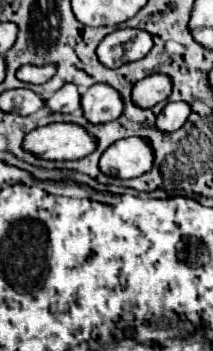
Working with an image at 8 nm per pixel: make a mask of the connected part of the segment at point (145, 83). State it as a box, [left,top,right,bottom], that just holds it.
[132,75,172,109]

